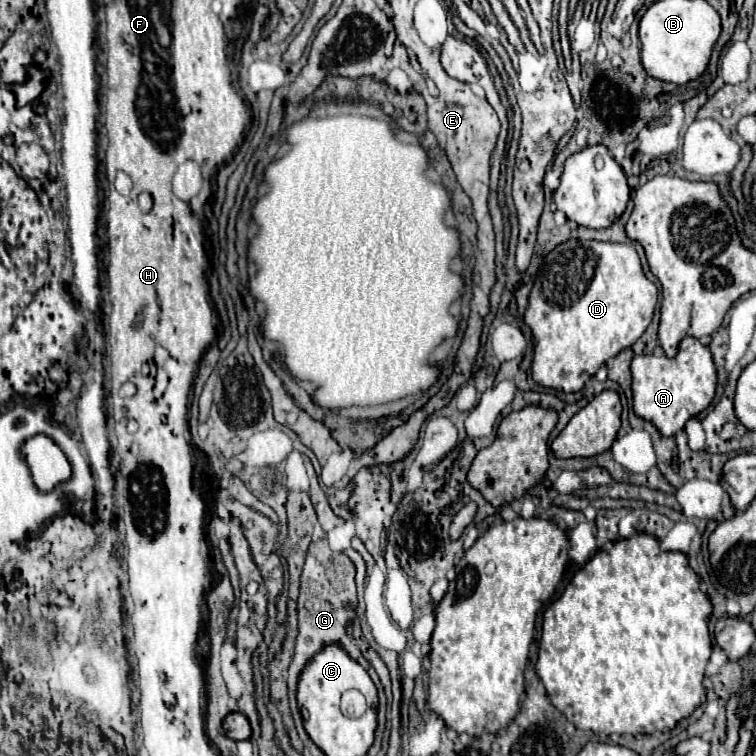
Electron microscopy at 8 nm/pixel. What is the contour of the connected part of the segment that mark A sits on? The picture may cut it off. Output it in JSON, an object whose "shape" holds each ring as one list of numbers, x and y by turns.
{"shape":[[685,337,673,359,665,355,635,355,631,361,631,379,635,415,653,423,661,435,675,435,687,419,697,417,713,401,717,371,709,349,699,339]]}

